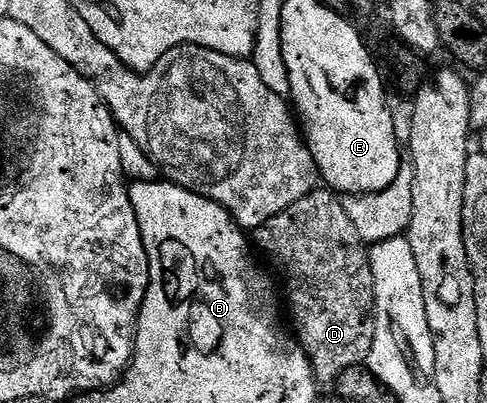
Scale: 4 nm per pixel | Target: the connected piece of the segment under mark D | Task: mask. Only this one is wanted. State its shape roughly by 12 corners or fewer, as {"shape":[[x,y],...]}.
{"shape":[[339,194],[253,230],[319,382],[363,364],[374,276]]}

